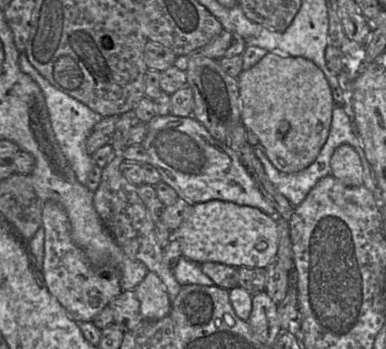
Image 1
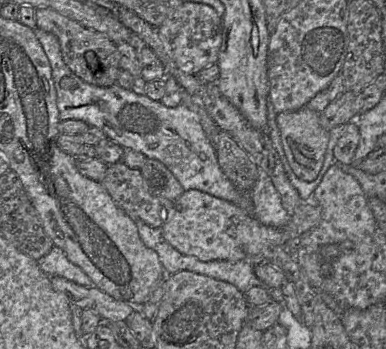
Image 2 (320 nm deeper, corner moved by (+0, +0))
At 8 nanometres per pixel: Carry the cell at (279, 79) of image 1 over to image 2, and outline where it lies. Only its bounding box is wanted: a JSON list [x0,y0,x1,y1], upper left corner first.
[276,107,330,182]

